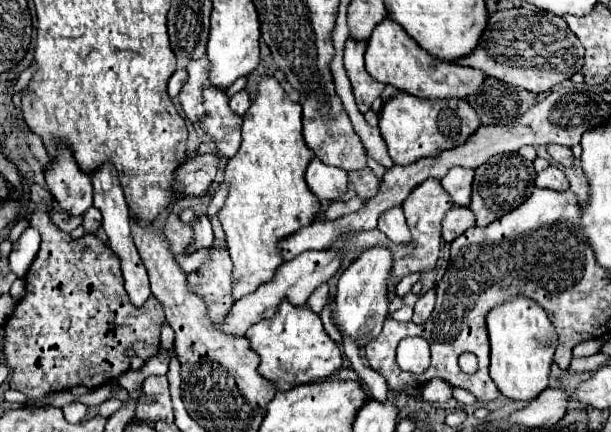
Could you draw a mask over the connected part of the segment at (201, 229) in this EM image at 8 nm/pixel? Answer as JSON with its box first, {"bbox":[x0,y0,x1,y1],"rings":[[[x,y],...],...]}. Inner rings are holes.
{"bbox":[187,210,213,254],"rings":[[[195,210],[195,220],[191,222],[191,228],[193,228],[193,238],[187,246],[187,254],[193,254],[197,250],[203,250],[207,246],[213,244],[213,228],[211,228],[211,222],[207,218],[207,214],[203,210]]]}

